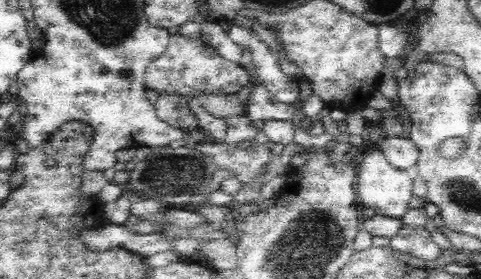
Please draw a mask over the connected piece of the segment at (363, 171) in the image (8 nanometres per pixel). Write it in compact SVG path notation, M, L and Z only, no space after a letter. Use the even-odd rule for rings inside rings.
M372 145L364 151L357 153L357 168L355 189L358 200L372 208L376 215L383 217L401 218L401 216L412 206L413 182L417 176L415 165L408 168L396 168L391 165L378 145Z

